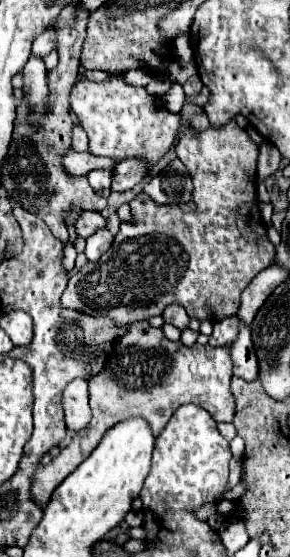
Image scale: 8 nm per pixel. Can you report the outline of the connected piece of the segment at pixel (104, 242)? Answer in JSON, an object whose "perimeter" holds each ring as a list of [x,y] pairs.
{"perimeter":[[[108,228],[96,230],[92,236],[88,236],[86,238],[86,252],[84,252],[88,262],[96,262],[112,246],[112,240],[114,240],[114,236],[110,234]]]}

